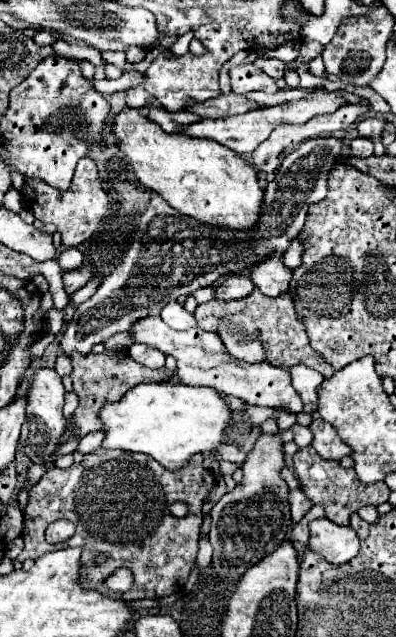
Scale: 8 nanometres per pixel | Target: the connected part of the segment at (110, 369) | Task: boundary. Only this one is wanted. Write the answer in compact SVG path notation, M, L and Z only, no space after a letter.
M112 349L112 351L104 351L100 355L76 355L72 359L72 367L74 371L71 372L70 377L72 380L73 391L76 392L79 405L72 417L72 421L76 423L76 433L80 437L92 433L92 431L100 431L102 429L102 421L98 417L100 409L106 405L106 403L114 403L118 399L122 399L126 395L126 391L134 385L140 385L140 383L150 383L150 381L164 381L164 379L172 379L174 377L174 371L170 369L148 369L148 367L142 367L140 363L136 363L134 359L130 359L128 351L118 351L118 349Z

